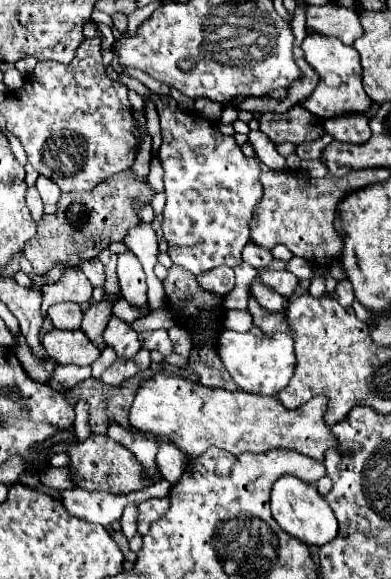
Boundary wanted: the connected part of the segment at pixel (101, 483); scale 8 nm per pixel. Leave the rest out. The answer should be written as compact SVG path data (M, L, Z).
M90 435L86 441L78 441L74 447L70 447L66 453L70 455L70 467L76 473L76 483L82 489L126 495L130 491L138 491L150 485L150 481L142 475L136 457L126 447L122 447L120 443L106 435Z

